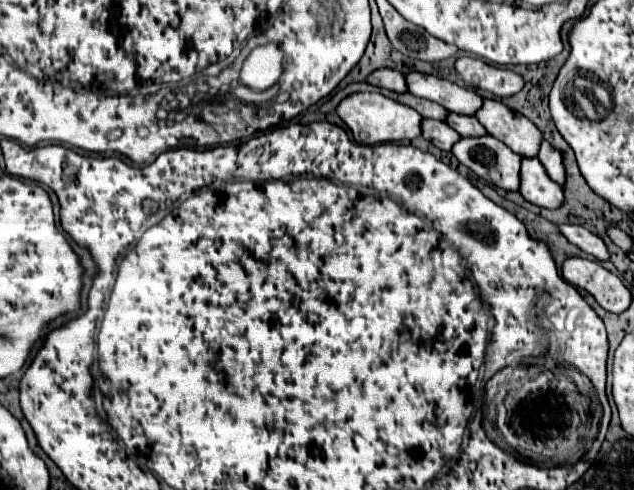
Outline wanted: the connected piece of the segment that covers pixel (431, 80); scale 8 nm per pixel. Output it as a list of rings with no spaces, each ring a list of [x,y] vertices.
[[[418,71],[406,73],[406,85],[412,95],[436,101],[454,113],[474,115],[482,105],[482,97],[476,91],[428,73],[418,73]]]

